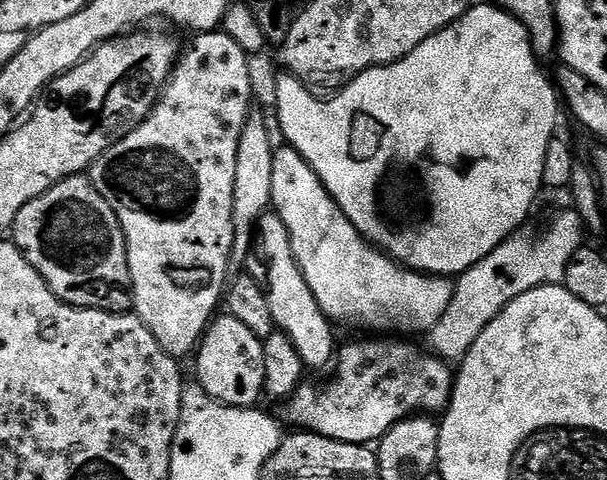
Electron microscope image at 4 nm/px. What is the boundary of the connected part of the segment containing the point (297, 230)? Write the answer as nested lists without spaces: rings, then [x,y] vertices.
[[[275,148],[272,159],[273,212],[288,227],[296,263],[316,295],[316,303],[335,326],[371,329],[374,335],[429,334],[452,303],[454,281],[417,273],[365,241],[340,211],[324,183],[295,149]]]

